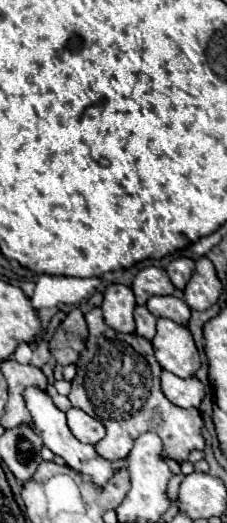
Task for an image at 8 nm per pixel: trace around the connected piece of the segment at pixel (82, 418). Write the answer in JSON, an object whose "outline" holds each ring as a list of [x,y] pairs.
{"outline":[[[72,407],[68,413],[68,427],[72,431],[72,435],[82,441],[82,443],[98,443],[104,437],[104,425],[96,419],[92,419],[88,413],[84,413],[82,409]]]}

